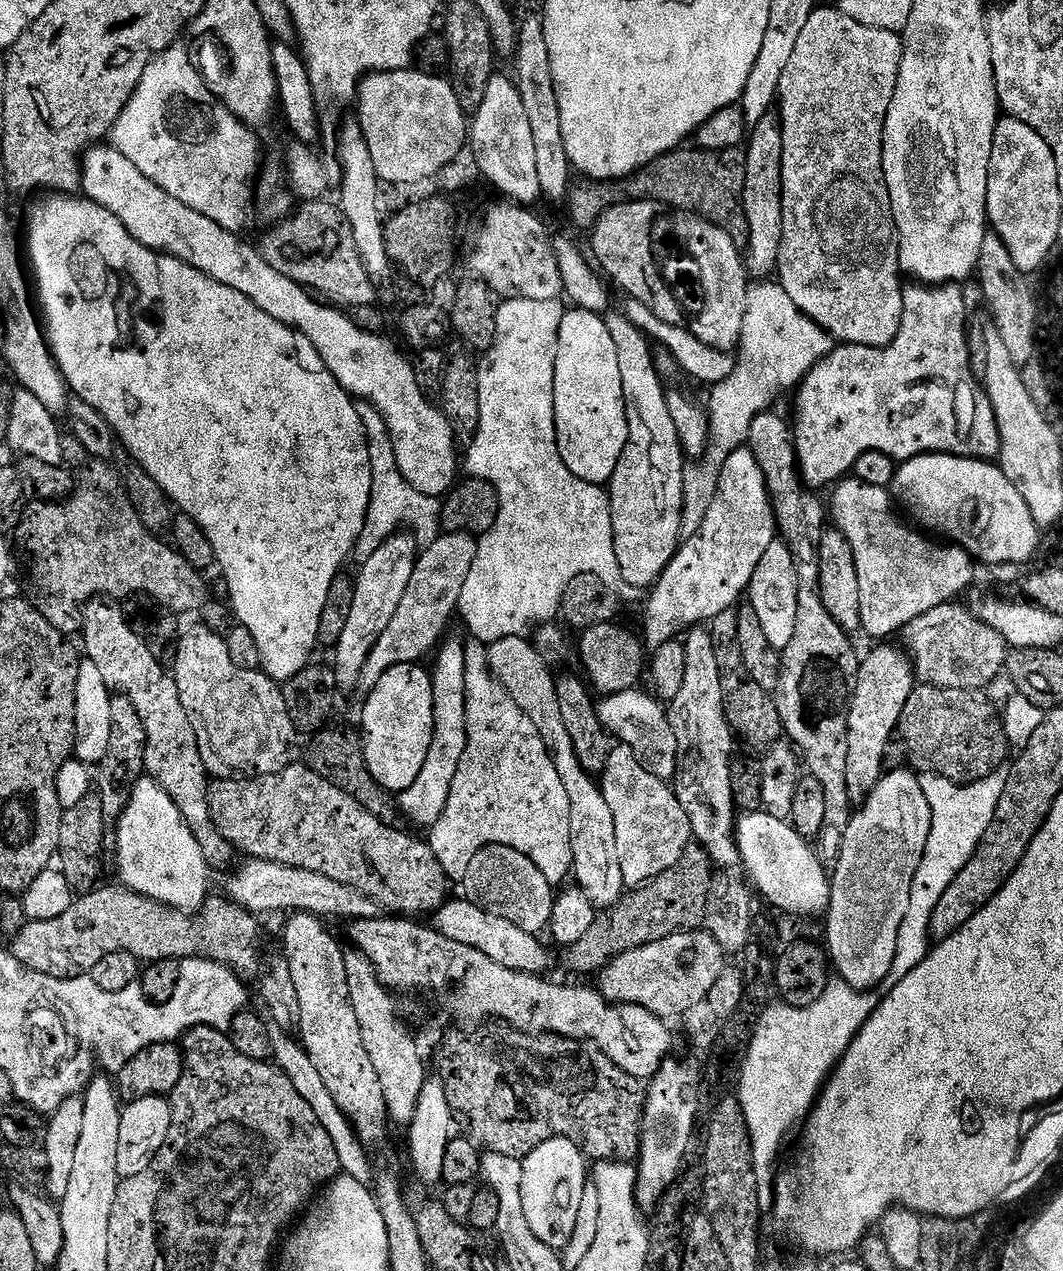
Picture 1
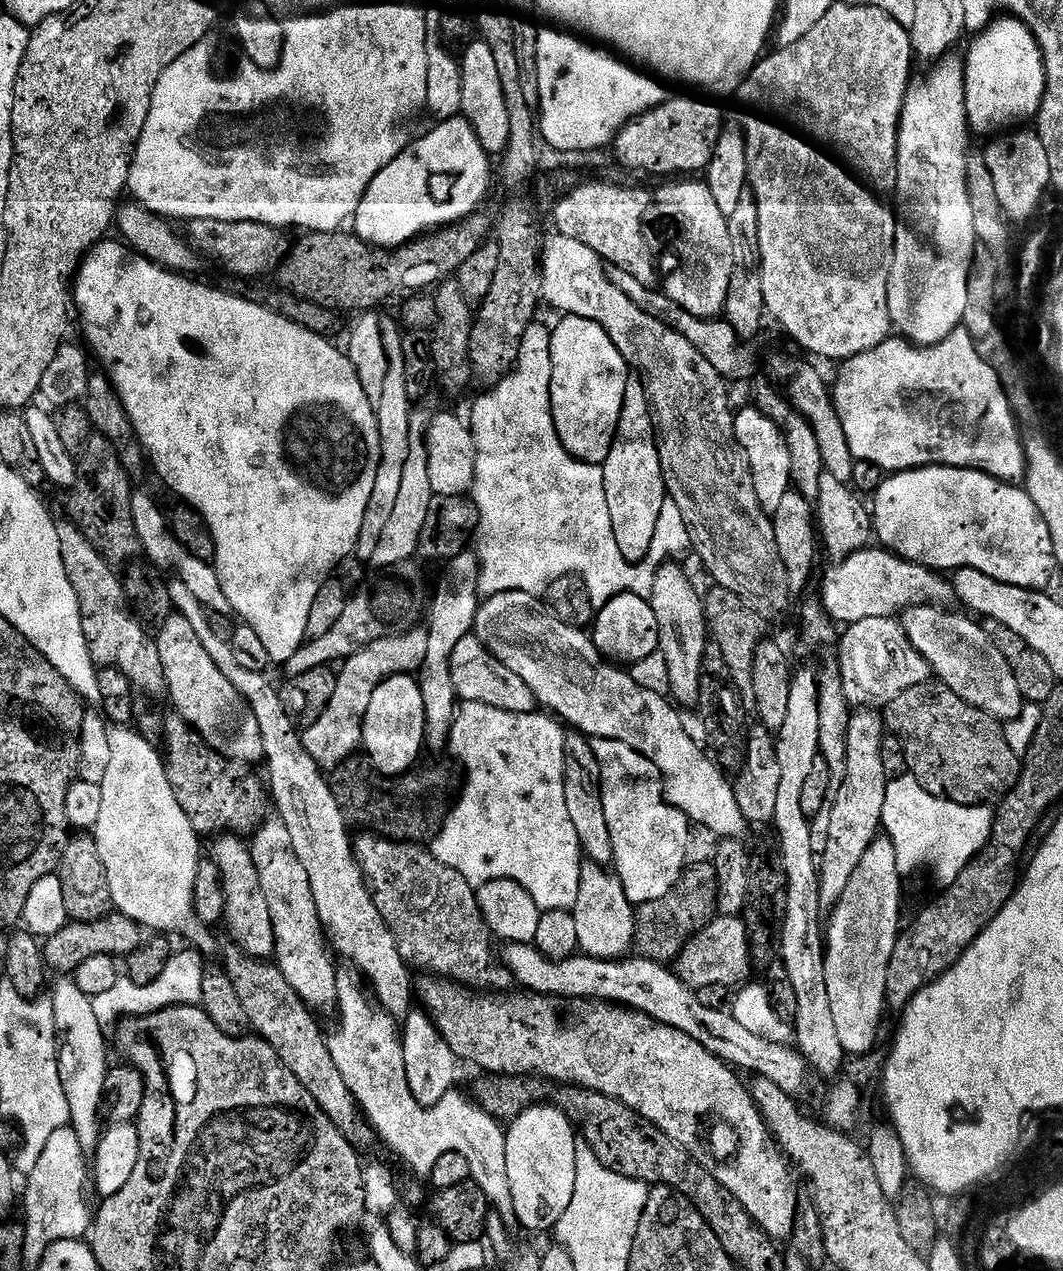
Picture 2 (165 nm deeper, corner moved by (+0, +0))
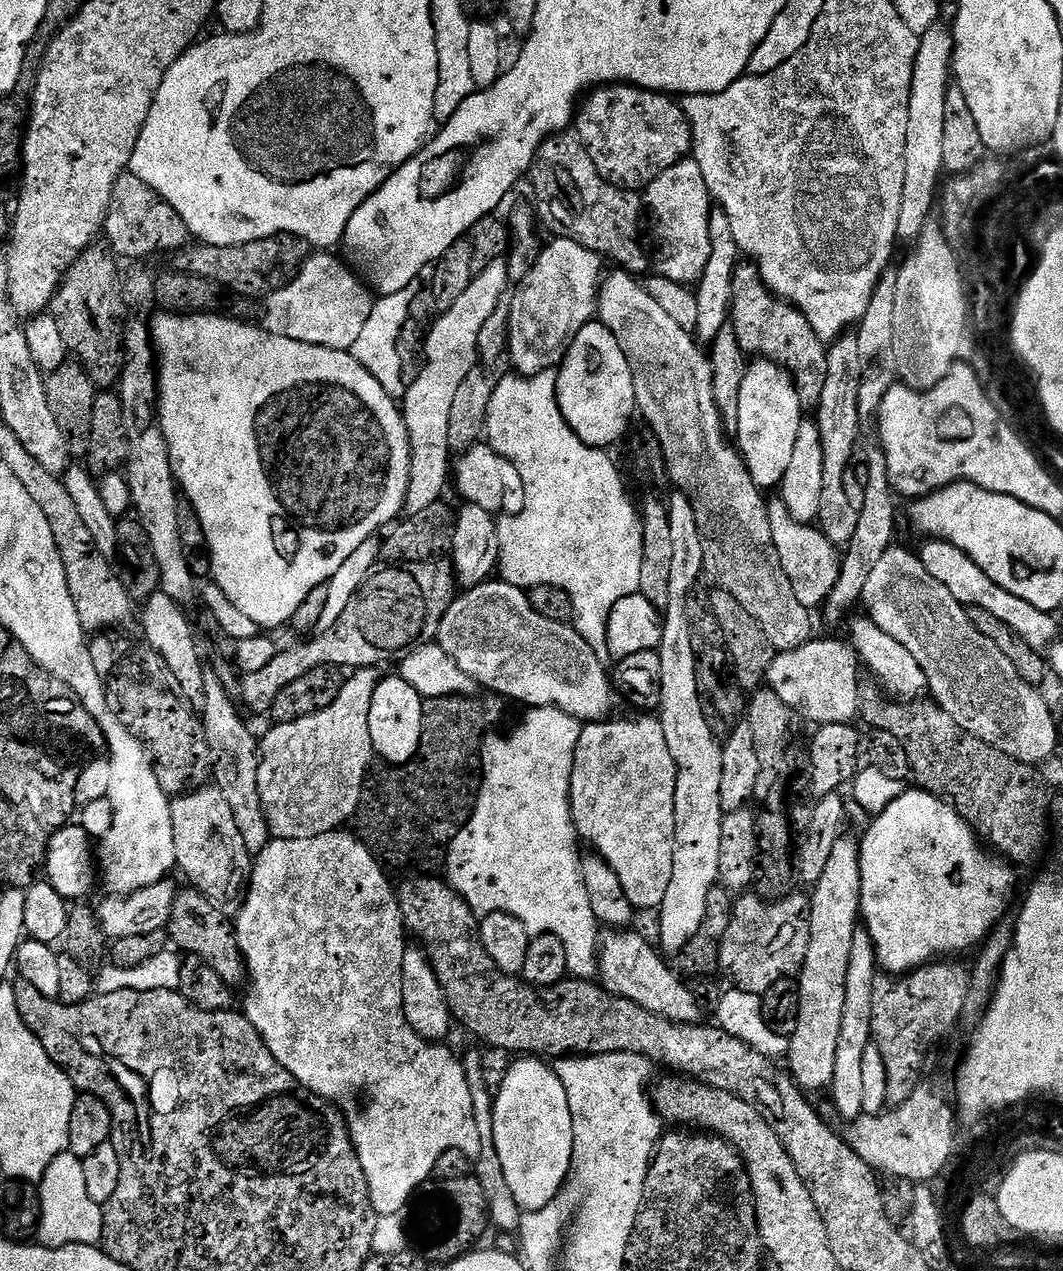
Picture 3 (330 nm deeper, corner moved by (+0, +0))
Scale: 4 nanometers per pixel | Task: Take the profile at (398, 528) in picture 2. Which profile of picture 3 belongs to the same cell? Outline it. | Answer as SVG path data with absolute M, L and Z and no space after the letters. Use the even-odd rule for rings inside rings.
M507 259L490 262L490 266L479 269L473 275L470 286L462 290L458 302L443 309L427 329L422 374L418 374L413 384L407 385L402 397L404 425L410 442L410 482L404 503L404 512L408 516L422 514L422 510L445 499L444 487L450 484L450 406L454 402L454 394L458 394L458 386L466 382L466 374L477 367L478 334L482 334L482 326L486 326L490 314L501 307L503 300L500 299L507 286L510 286Z

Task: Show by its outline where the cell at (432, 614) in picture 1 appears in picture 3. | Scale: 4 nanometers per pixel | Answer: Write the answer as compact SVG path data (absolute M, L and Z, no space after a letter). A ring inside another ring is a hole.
M376 668L355 669L345 679L342 694L318 714L310 718L298 718L298 722L276 724L259 741L260 765L258 766L258 794L268 819L271 835L277 840L314 838L318 834L334 832L345 827L353 819L360 805L364 781L374 764L370 742L370 706L374 690L380 684L381 673Z

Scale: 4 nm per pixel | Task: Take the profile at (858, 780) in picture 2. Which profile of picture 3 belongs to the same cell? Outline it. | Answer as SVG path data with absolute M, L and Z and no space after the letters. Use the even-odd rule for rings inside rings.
M841 835L834 845L822 878L811 889L808 906L810 946L806 962L798 973L800 1005L798 1022L790 1038L786 1055L790 1075L805 1093L831 1089L834 1078L834 1061L839 1058L838 1033L842 1030L842 1010L846 1006L846 970L850 970L850 946L862 917L862 866L860 841L854 835ZM792 1067L792 1068L791 1068Z

